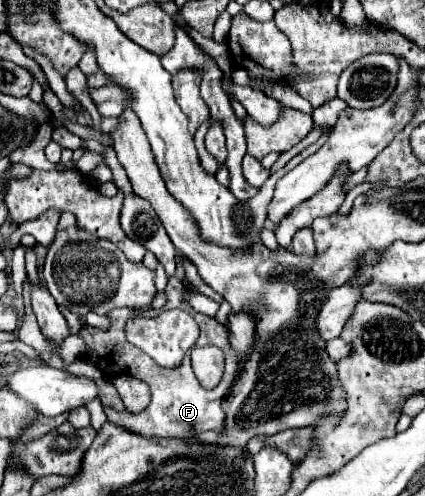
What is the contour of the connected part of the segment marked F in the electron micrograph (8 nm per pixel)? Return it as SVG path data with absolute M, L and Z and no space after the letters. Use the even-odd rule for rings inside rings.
M171 277L167 287L165 287L165 297L167 297L167 303L165 303L165 309L185 309L189 311L199 327L201 327L201 335L197 339L197 347L207 347L207 345L219 345L219 349L225 353L225 373L223 373L223 381L215 387L215 389L203 389L201 383L197 381L197 377L193 375L193 369L191 365L191 351L185 354L183 359L183 365L177 367L177 369L163 369L159 367L151 357L147 357L143 351L139 351L137 347L129 345L125 341L125 333L123 333L123 327L125 327L125 321L131 319L131 309L123 307L123 309L115 309L111 311L107 317L111 319L111 325L109 329L97 329L97 327L91 327L91 325L85 325L79 335L85 339L85 359L91 361L93 365L97 365L107 377L117 377L119 373L131 373L131 377L139 377L139 381L147 383L149 389L151 389L151 405L147 405L147 409L143 413L127 413L127 409L123 411L117 411L113 407L105 407L105 415L109 417L111 423L119 425L119 427L125 427L133 433L141 433L145 437L191 437L191 435L197 435L201 431L219 431L223 427L223 419L225 419L225 413L221 409L221 403L223 399L227 397L229 389L231 389L231 383L235 381L235 371L237 371L237 363L235 363L235 353L229 349L229 341L227 341L227 331L225 327L213 319L213 317L207 317L203 313L195 313L185 301L183 301L183 281L179 281L177 277ZM117 339L123 339L123 349L119 349L117 345Z

